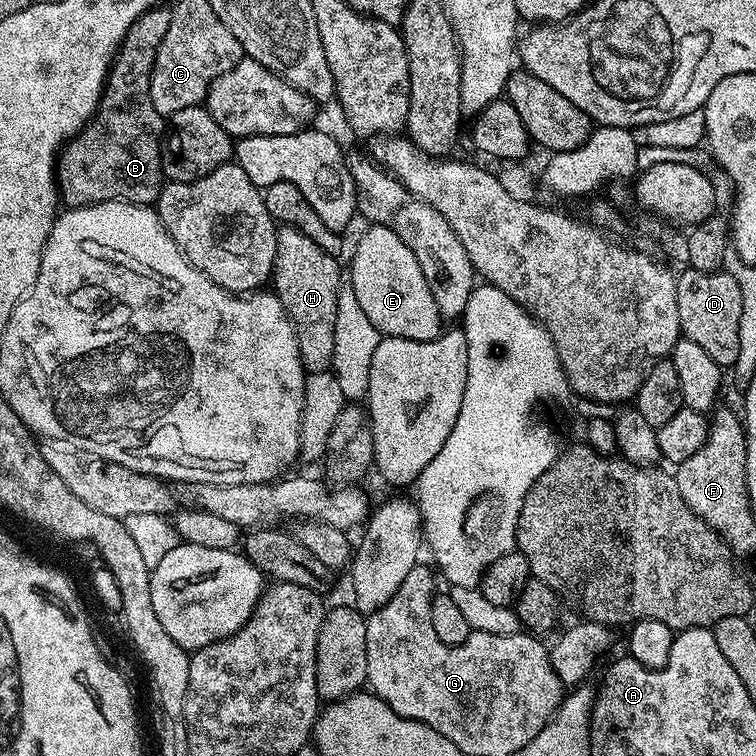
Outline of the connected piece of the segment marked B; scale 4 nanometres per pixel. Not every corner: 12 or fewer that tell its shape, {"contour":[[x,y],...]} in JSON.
{"contour":[[171,7],[130,26],[96,113],[56,157],[68,208],[152,206],[166,120],[150,78]]}

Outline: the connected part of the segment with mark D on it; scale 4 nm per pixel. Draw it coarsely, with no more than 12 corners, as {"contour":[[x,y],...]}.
{"contour":[[726,270],[676,276],[680,335],[738,358],[742,290]]}

